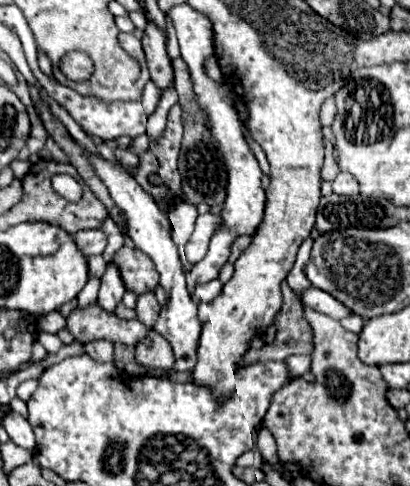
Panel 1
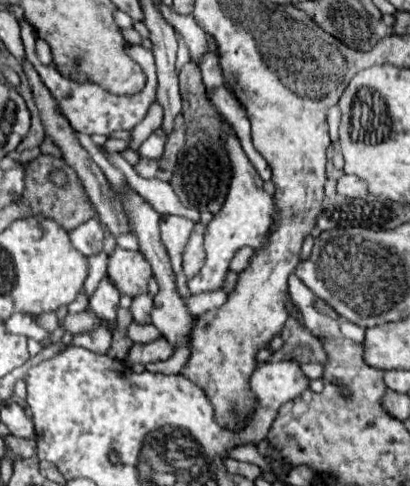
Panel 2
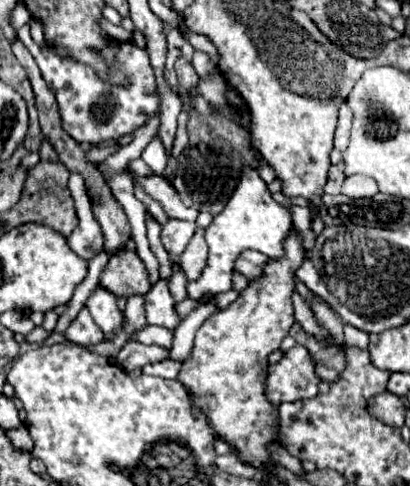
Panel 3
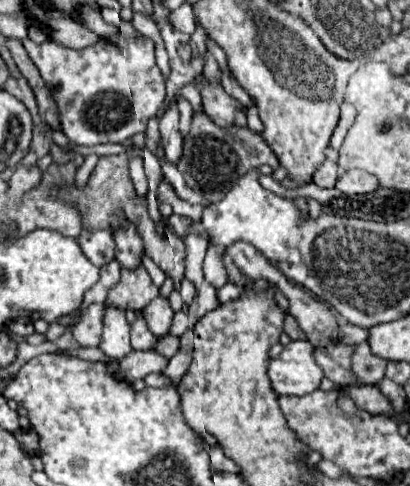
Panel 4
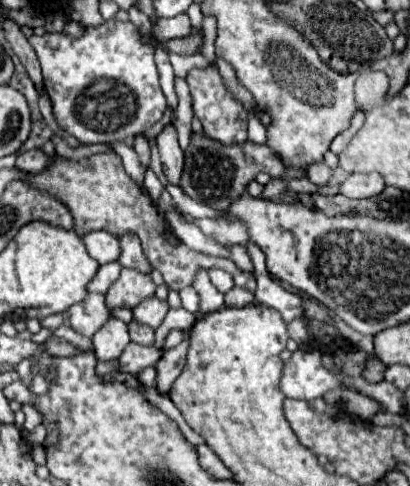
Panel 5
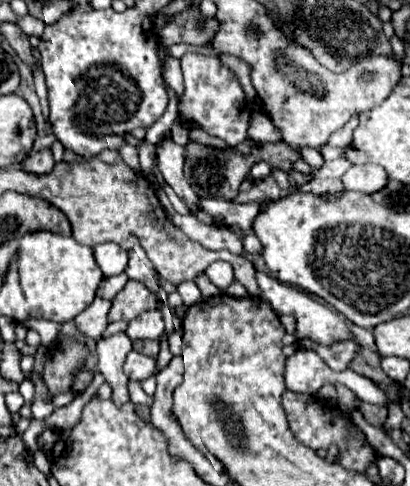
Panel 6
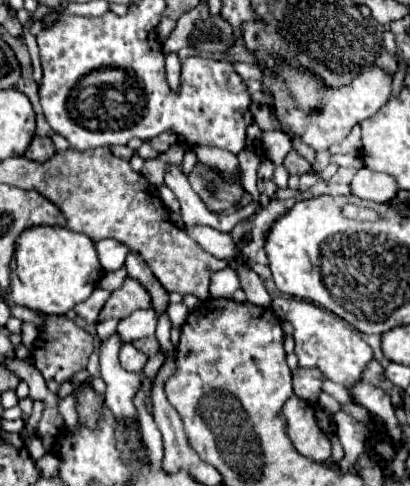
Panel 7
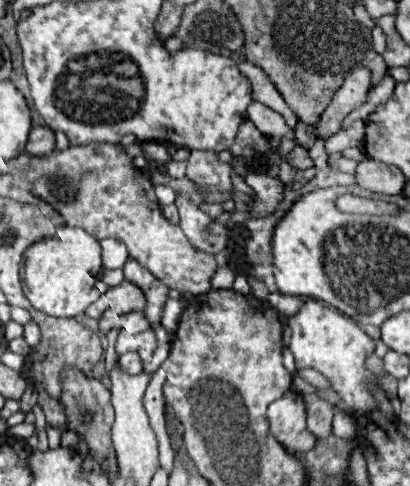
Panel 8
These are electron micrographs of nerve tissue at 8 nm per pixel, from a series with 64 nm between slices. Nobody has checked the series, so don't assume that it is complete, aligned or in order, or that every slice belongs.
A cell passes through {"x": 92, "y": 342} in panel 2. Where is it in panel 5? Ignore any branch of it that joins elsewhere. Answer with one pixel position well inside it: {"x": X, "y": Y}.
{"x": 88, "y": 318}

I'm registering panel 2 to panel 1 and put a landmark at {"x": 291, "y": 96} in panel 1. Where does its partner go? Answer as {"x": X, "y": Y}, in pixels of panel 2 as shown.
{"x": 290, "y": 103}

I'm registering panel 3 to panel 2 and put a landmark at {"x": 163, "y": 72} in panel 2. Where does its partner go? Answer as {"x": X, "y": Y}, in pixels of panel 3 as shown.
{"x": 157, "y": 74}

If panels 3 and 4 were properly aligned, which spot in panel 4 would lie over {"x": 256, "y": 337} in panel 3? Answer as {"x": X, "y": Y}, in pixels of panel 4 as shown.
{"x": 247, "y": 335}

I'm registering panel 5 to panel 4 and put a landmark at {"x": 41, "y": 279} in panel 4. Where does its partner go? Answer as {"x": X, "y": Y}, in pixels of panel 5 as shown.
{"x": 37, "y": 273}

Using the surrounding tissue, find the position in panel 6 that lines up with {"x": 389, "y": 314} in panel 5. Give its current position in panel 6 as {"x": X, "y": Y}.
{"x": 386, "y": 307}

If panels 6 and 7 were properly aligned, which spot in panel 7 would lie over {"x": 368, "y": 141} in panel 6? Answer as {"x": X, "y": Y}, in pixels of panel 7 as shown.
{"x": 371, "y": 148}

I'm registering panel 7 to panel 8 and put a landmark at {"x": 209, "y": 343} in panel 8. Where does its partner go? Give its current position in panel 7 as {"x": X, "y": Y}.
{"x": 211, "y": 350}

